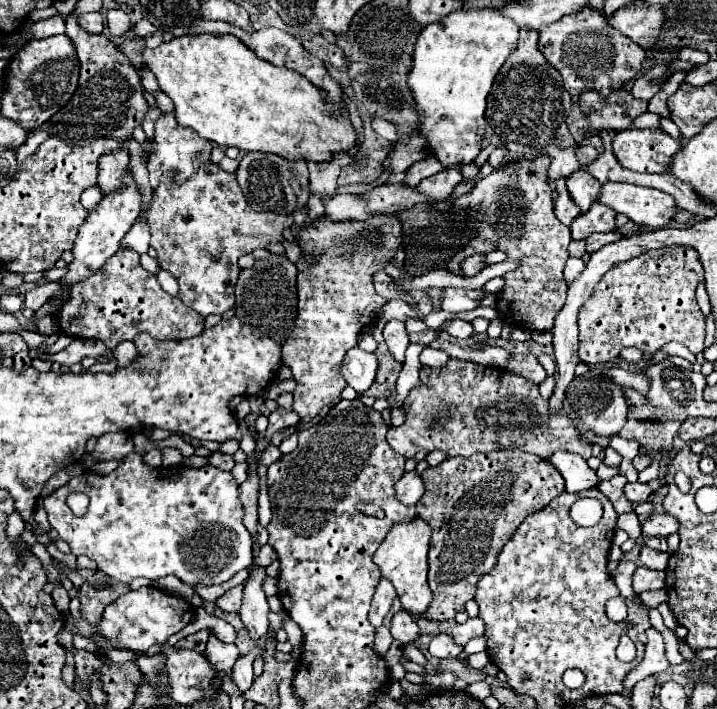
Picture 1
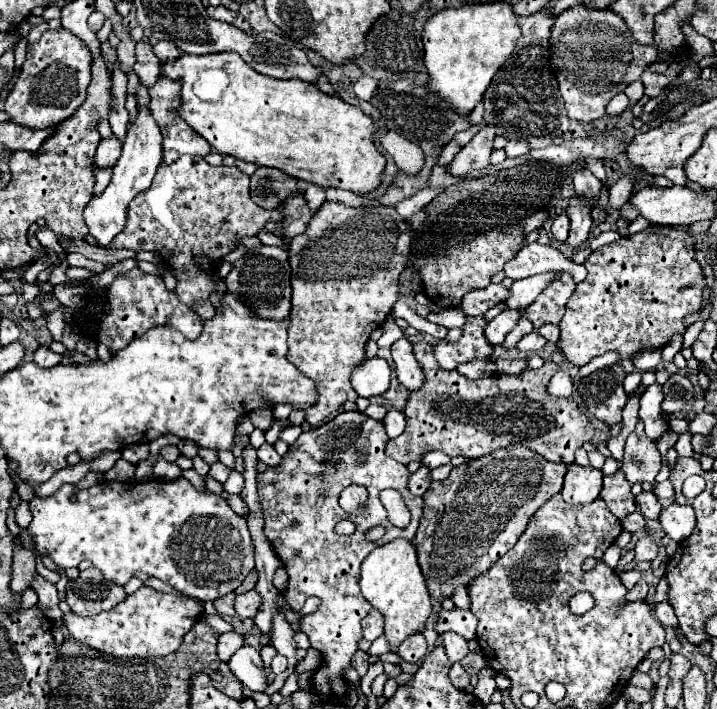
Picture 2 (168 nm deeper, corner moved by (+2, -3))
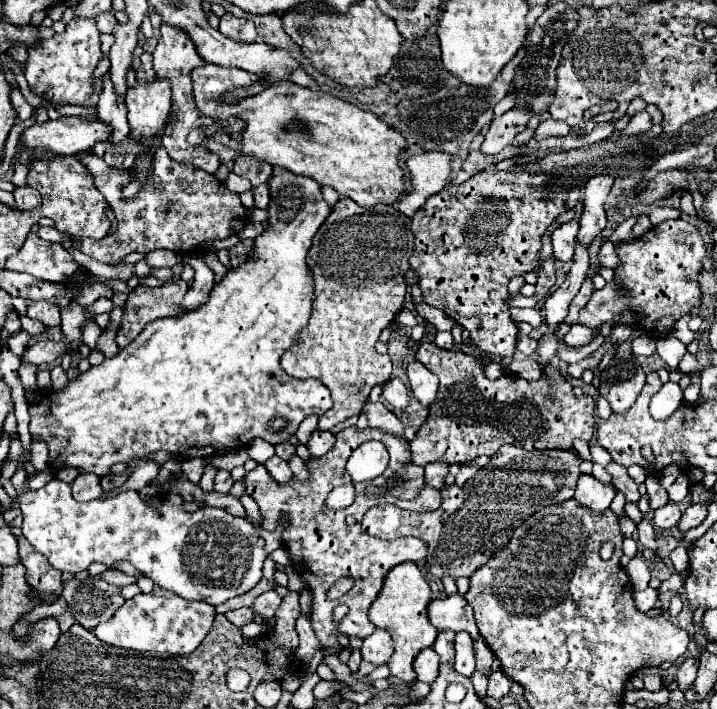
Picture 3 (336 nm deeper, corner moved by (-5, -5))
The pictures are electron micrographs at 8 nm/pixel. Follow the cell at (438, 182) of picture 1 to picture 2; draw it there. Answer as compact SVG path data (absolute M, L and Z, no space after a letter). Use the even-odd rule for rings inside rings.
M482 128L458 154L456 158L446 166L448 174L454 178L464 178L466 174L474 170L482 170L490 164L490 154L492 154L492 140L496 132L494 128Z

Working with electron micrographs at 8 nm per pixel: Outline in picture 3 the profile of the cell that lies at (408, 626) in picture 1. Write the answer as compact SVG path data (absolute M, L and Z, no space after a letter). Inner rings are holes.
M425 648L423 654L419 654L415 658L413 668L417 672L417 680L433 684L435 678L437 678L437 674L439 674L439 656L435 654L433 648Z

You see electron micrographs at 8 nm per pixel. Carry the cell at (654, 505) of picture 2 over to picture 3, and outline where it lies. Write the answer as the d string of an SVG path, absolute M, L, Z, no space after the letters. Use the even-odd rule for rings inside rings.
M669 502L667 506L655 510L653 524L655 524L657 528L665 530L665 528L673 528L673 526L677 526L679 518L681 518L681 510L679 510L679 506L677 506L675 502Z

